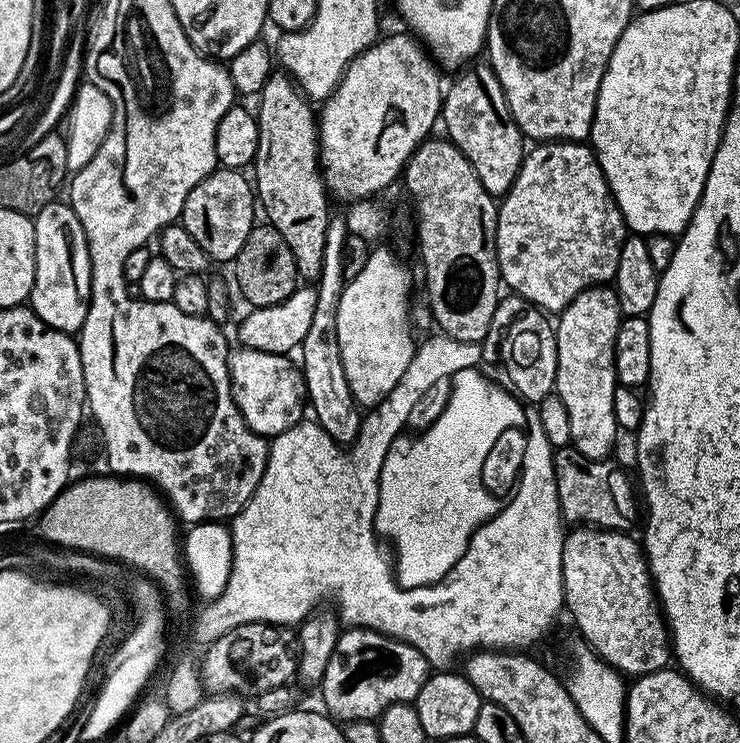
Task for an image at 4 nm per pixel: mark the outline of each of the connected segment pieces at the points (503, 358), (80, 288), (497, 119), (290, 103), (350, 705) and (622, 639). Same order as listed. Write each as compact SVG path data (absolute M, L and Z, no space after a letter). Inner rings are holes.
M505 295L494 310L488 337L484 339L482 345L483 363L493 364L508 379L507 387L524 402L529 402L528 400L539 402L552 394L556 387L556 333L550 320L548 324L547 319L549 320L549 317L541 309L533 306L521 296Z
M55 200L42 206L32 225L36 243L36 265L30 307L50 327L69 334L79 333L86 318L92 277L89 246L82 224L74 214L71 203Z
M476 62L465 67L442 96L442 124L448 127L447 139L466 154L478 174L478 182L494 197L508 193L526 155L526 137L510 114L506 94L496 81L492 65Z
M272 74L268 77L266 86L259 94L260 109L255 109L254 115L258 122L258 150L254 161L254 192L258 197L259 207L266 215L267 223L286 238L286 246L294 254L296 271L309 282L315 281L322 270L322 254L326 254L326 230L330 219L328 212L329 193L322 179L322 169L318 155L318 116L313 105L309 103L303 92L287 75Z
M345 627L341 631L336 648L332 651L326 674L320 681L319 691L324 691L324 704L327 715L340 722L350 720L376 720L390 706L415 701L416 695L428 681L430 665L428 659L414 646L404 640L396 640L384 632L375 632L372 628Z
M576 526L565 533L562 552L564 608L572 615L583 643L597 656L628 678L657 672L670 664L670 633L666 617L656 599L652 575L648 573L648 558L641 543L619 529Z

